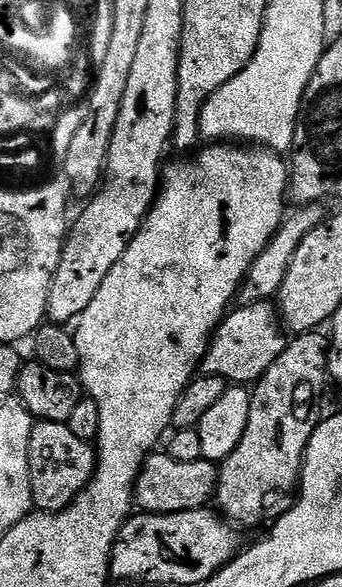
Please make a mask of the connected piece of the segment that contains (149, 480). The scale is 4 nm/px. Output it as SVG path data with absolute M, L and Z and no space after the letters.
M155 452L147 458L138 477L138 485L134 487L137 505L148 514L171 514L172 512L188 512L201 510L206 502L215 497L218 488L219 467L210 461L184 464L173 458L169 452Z

